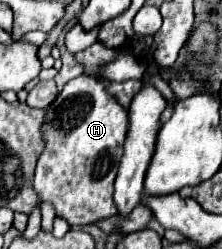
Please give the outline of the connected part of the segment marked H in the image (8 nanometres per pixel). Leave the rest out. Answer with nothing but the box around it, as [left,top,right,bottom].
[33,74,127,226]

